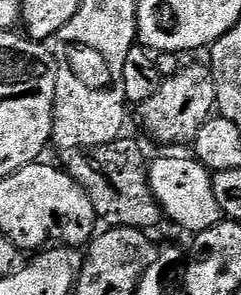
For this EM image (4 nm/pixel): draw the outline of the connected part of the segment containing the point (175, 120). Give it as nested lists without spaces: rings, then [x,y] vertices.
[[[209,65],[190,66],[179,69],[177,73],[169,75],[160,84],[160,92],[152,96],[152,100],[144,100],[140,103],[142,110],[142,122],[146,130],[158,142],[166,146],[189,147],[200,136],[200,128],[210,118],[215,117],[216,107],[216,84],[214,74]]]

